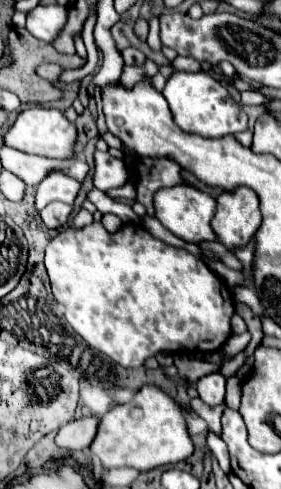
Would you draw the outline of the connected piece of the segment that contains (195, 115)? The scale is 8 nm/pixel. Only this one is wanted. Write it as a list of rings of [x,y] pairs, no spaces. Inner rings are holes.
[[[203,70],[199,72],[173,72],[163,88],[163,96],[169,102],[177,126],[185,132],[201,134],[205,138],[221,138],[227,134],[237,134],[247,130],[247,114],[243,108],[229,96],[217,80],[213,80]]]

